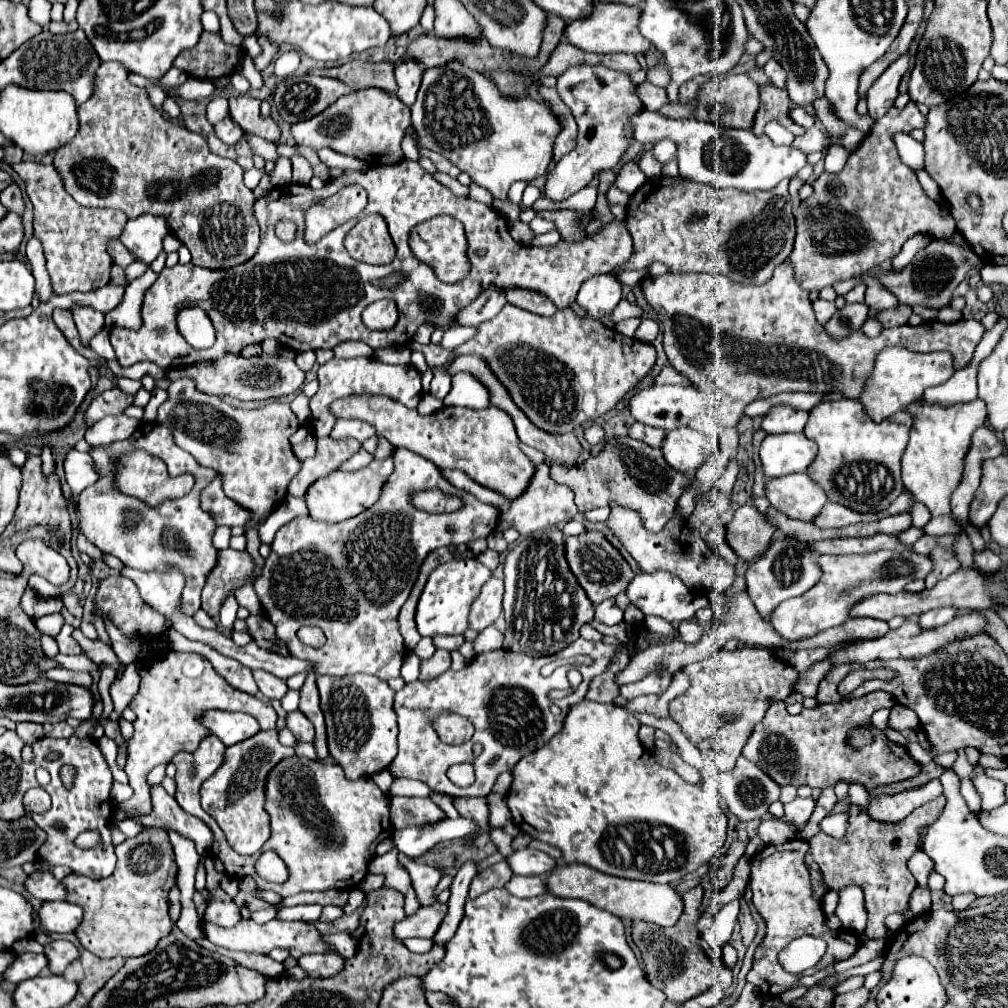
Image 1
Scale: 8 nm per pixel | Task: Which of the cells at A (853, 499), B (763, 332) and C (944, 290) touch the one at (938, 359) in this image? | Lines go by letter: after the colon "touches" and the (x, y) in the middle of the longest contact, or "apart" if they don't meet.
A: touches (871, 418)
B: touches (908, 350)
C: apart

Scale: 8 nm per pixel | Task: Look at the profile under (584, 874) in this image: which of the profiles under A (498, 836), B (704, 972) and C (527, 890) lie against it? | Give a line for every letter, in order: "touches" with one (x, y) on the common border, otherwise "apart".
A: apart
B: touches (660, 924)
C: touches (545, 884)

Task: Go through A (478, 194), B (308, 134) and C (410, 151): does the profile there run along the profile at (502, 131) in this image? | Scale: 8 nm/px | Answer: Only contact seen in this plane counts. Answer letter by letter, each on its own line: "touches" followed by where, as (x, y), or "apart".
A: touches (483, 187)
B: touches (411, 116)
C: touches (417, 143)

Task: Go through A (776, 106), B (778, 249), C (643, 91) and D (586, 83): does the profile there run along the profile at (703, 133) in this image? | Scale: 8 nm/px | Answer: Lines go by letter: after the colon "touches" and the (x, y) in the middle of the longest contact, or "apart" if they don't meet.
A: touches (756, 134)
B: touches (747, 192)
C: touches (650, 110)
D: touches (628, 121)

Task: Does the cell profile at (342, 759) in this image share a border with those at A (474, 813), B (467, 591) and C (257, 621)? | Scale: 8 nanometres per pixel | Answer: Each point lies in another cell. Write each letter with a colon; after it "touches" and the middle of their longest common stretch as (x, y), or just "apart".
A: apart
B: apart
C: apart

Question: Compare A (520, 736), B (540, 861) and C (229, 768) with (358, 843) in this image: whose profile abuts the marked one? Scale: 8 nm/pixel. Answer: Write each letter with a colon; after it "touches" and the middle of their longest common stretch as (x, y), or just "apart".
A: touches (378, 786)
B: apart
C: touches (263, 798)

